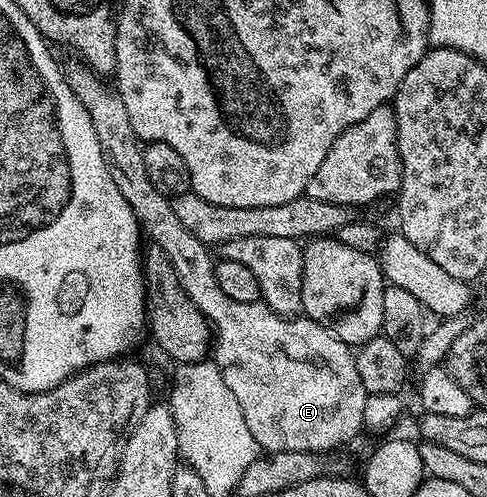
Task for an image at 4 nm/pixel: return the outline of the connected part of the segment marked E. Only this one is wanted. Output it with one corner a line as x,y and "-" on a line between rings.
77,65
77,70
68,70
66,84
72,89
72,97
81,102
94,124
94,133
98,135
98,144
102,144
104,158
110,167
110,176
114,176
114,184
118,184
118,192
126,196
132,211
140,221
140,229
148,234
151,241
162,252
166,252
166,260
174,268
178,276
178,284
194,300
198,312
207,320
211,333
214,335
214,361
222,372
222,380
234,392
234,400
238,400
238,408
242,408
242,416
246,419
246,428
250,428
250,436
259,444
264,452
332,452
335,446
348,442
356,433
364,430
362,411
366,408
368,393
362,388
362,380
358,377
356,356
353,347
347,346
338,336
334,336
322,324
303,316
285,316
274,313
263,301
242,304
242,300
230,300
222,288
218,288
216,279
216,262
211,258
209,247
205,246
198,236
186,232
185,226
179,222
178,215
168,195
158,192
154,184
150,184
150,176
146,176
146,164
142,164
144,151
142,143
136,137
130,124
130,116
126,116
126,104
122,104
119,94
111,85
108,86
103,77
87,66

